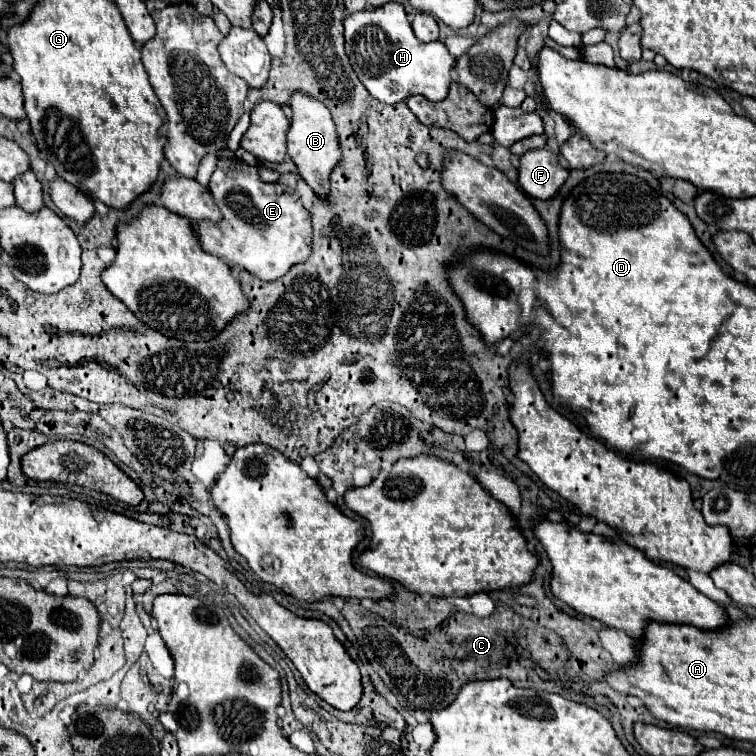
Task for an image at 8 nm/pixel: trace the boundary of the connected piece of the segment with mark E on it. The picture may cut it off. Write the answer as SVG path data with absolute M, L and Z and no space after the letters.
M220 160L210 180L210 192L222 212L220 222L200 222L200 244L208 254L248 270L260 280L278 280L290 266L312 254L312 220L300 194L282 184L262 182L258 168L240 160Z

